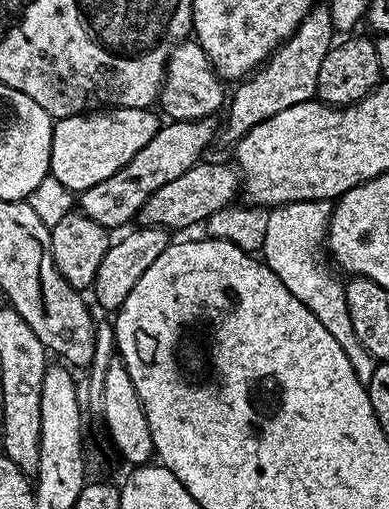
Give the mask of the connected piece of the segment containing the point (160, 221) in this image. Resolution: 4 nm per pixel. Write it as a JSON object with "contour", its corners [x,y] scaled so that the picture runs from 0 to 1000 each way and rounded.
{"contour":[[[514,314],[486,338],[465,338],[455,354],[434,354],[434,361],[414,361],[404,377],[393,377],[373,393],[352,422],[357,444],[409,444],[432,456],[481,452],[527,438],[563,411],[578,411],[607,395],[620,373],[620,352],[602,324],[581,326],[573,318],[532,318]]]}

